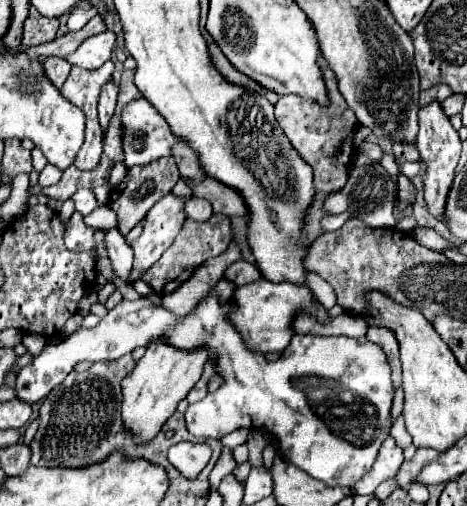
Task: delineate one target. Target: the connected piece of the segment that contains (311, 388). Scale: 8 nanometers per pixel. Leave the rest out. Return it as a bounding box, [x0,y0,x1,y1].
[16,298,394,486]

